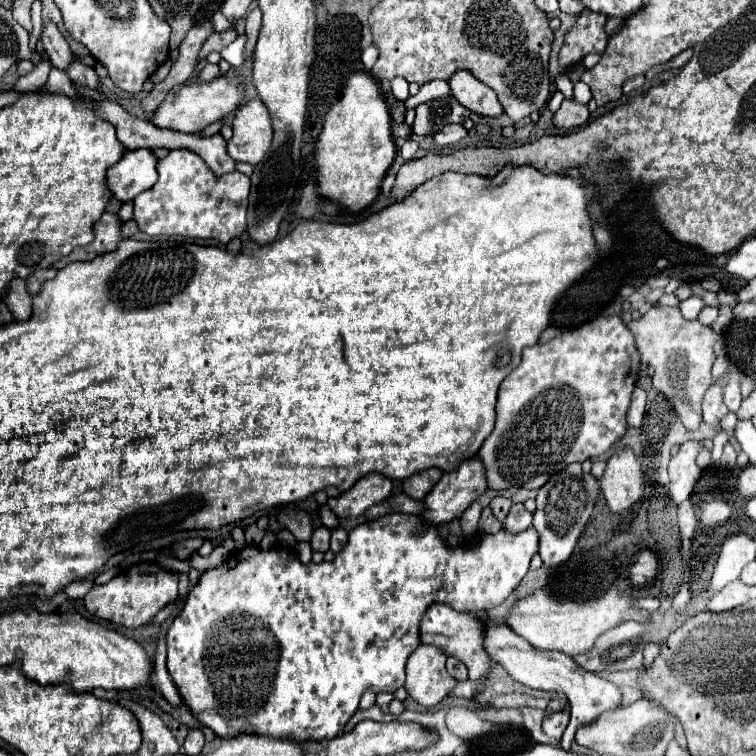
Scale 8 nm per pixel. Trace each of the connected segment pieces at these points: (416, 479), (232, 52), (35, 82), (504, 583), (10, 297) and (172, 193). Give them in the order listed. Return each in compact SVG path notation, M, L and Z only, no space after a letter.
M429 468L425 472L419 472L417 476L411 476L409 480L403 480L403 492L413 500L423 500L425 494L437 484L441 474L443 472L437 470L437 468Z
M239 36L235 42L231 42L227 48L221 50L221 58L227 60L233 68L239 68L243 64L243 50L245 50L245 36Z
M39 62L39 64L35 64L35 68L27 76L19 78L19 82L15 84L13 90L17 90L17 92L33 92L33 90L41 88L47 82L49 72L51 72L51 64L49 62Z
M387 514L379 520L365 522L349 532L347 546L335 556L333 562L309 562L301 564L297 558L293 558L293 552L273 546L271 550L261 550L259 546L245 546L241 550L233 550L227 556L227 562L219 568L205 570L197 582L197 586L191 590L191 596L185 602L185 608L175 618L167 632L167 670L171 680L175 682L183 704L189 706L191 714L211 728L219 738L233 738L239 734L261 734L261 736L285 736L293 740L331 740L337 734L343 732L349 718L355 714L359 706L359 698L365 692L365 688L373 688L379 692L395 692L405 682L405 664L411 652L421 644L419 642L419 622L425 610L433 602L449 604L455 610L489 610L493 606L499 606L523 580L523 576L529 570L531 558L537 554L539 536L533 526L529 526L525 532L511 534L505 530L499 530L497 534L485 534L473 548L457 546L449 548L441 542L437 528L423 530L421 518L413 514Z
M15 278L11 284L9 284L9 290L7 290L7 296L3 298L5 304L11 308L15 320L27 320L31 316L31 294L27 292L27 286L25 286L25 280L21 278Z
M177 148L169 150L165 158L159 160L157 164L159 180L155 182L153 188L147 192L141 192L133 200L133 220L139 224L139 230L149 234L149 236L159 236L159 234L181 234L189 238L215 238L223 244L227 244L231 238L239 236L245 232L245 214L247 214L247 196L249 196L249 178L245 174L233 172L233 174L223 174L217 176L211 172L211 168L199 158L195 152L187 148Z

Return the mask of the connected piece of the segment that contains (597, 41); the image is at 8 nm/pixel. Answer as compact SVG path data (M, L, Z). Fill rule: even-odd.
M585 10L577 16L575 26L567 32L565 44L561 48L561 64L571 66L589 52L603 52L607 46L607 34L605 34L605 22L607 16Z

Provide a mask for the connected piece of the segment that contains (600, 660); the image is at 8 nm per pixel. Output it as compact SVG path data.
M673 610L667 612L667 616L663 618L659 612L653 612L653 618L649 624L641 624L641 622L623 622L607 632L603 632L593 648L581 656L573 656L573 660L577 664L581 664L581 668L589 670L589 672L603 672L603 670L629 670L629 668L637 668L643 662L643 646L649 642L659 642L663 638L667 638L673 628L675 628L675 620L681 622L681 616L675 616Z

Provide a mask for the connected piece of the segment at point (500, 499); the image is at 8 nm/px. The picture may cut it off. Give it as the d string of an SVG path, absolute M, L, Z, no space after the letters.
M497 496L497 498L493 498L493 502L491 502L491 510L493 510L493 514L495 514L495 518L503 524L503 520L505 520L505 516L507 516L507 512L509 512L509 508L513 506L513 502L511 502L511 498L505 498L505 496Z

